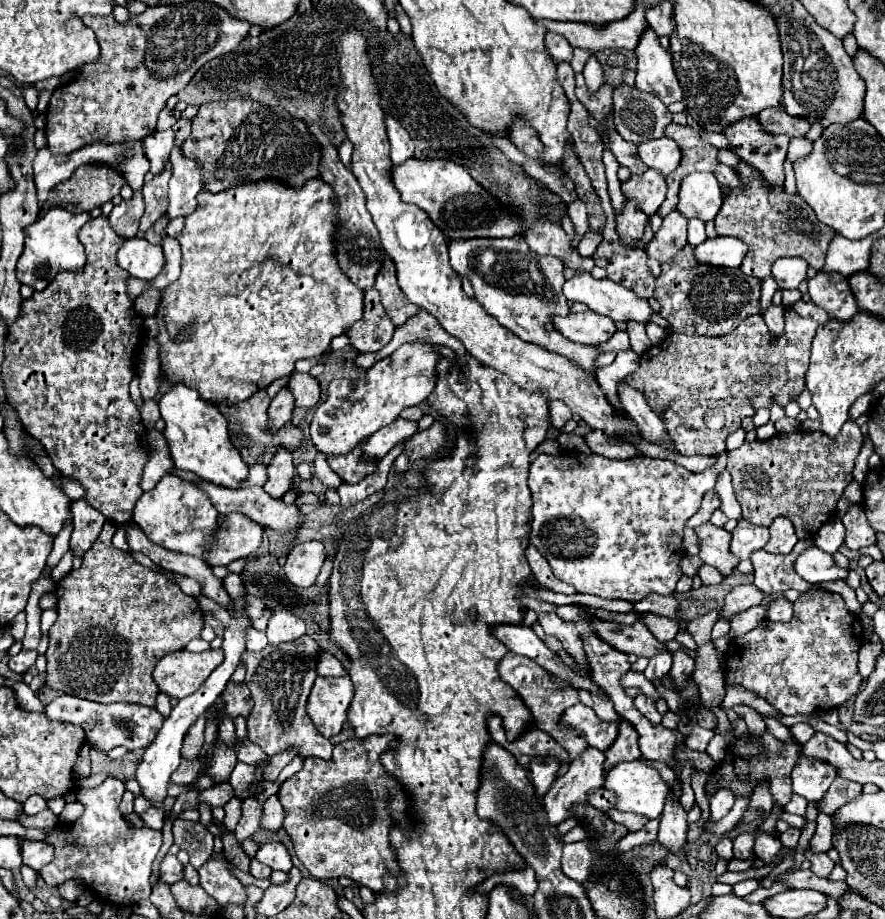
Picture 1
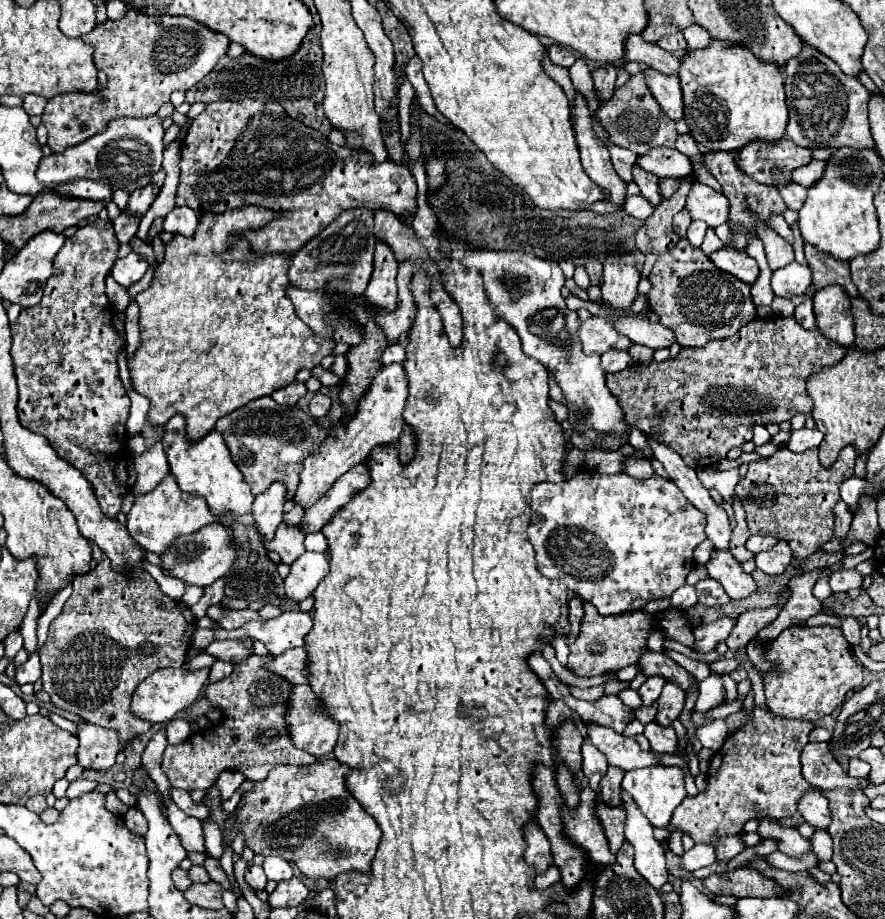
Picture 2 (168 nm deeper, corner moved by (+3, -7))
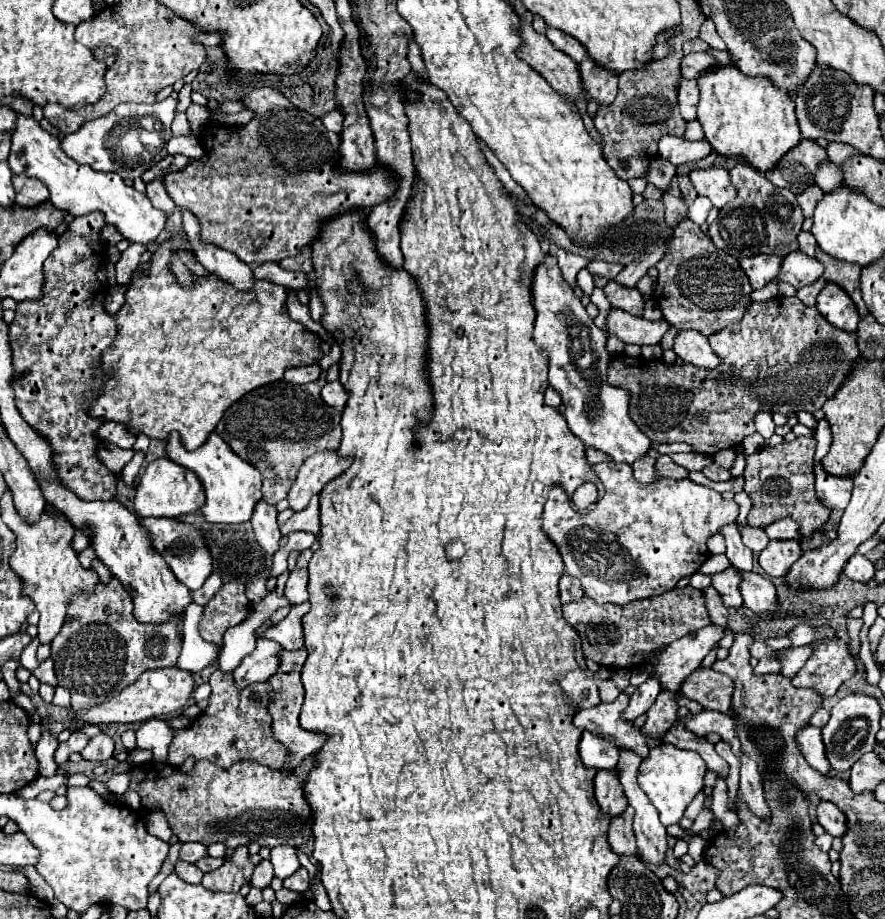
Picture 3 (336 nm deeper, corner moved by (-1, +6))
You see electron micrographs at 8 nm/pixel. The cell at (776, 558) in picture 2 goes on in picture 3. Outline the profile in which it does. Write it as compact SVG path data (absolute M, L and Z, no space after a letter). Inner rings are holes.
M770 541L760 553L758 563L770 577L784 577L792 563L802 557L802 547L798 541Z

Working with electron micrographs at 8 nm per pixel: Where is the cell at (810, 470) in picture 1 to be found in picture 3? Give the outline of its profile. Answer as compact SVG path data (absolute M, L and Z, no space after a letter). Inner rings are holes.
M798 437L796 441L784 441L776 447L760 447L754 455L746 457L744 471L744 491L752 499L752 509L748 513L748 525L768 527L770 523L792 517L800 523L800 533L810 539L830 517L830 509L818 503L814 493L814 437Z

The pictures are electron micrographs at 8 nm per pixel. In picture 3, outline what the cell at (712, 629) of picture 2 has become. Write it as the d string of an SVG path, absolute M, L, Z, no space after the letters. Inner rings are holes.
M706 625L692 635L686 635L658 657L658 663L652 671L652 677L658 679L664 691L680 693L682 683L690 677L690 673L700 665L700 661L708 655L708 651L724 637L724 629L716 625Z

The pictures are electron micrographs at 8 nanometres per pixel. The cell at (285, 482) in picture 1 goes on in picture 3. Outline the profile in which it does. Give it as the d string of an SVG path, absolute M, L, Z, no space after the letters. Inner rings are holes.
M260 501L256 505L256 509L254 509L252 519L250 519L254 535L256 535L256 541L270 555L280 549L280 537L282 537L280 531L278 531L276 515L278 515L278 511L276 511L274 505L268 505L266 501Z

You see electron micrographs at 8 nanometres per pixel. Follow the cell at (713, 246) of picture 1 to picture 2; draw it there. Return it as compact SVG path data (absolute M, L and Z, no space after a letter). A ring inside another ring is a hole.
M720 248L710 254L710 260L714 262L716 268L744 280L746 284L754 284L758 278L758 266L756 260L750 258L746 252L738 252L734 248Z

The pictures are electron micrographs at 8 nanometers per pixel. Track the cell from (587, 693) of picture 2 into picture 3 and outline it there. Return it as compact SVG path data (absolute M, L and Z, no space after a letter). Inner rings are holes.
M610 679L600 681L598 689L600 689L600 699L602 699L604 703L610 703L610 701L614 701L614 699L620 695L620 689L618 689Z

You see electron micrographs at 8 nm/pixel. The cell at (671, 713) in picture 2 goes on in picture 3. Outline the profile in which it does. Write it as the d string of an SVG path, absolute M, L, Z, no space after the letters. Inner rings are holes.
M662 691L646 713L646 723L640 729L642 735L648 739L662 741L662 735L666 735L666 731L676 723L676 711L676 695L670 691Z

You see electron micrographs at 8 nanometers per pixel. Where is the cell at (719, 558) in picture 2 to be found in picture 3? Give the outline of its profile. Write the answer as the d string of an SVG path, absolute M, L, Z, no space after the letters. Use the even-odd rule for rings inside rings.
M754 571L742 573L742 577L744 581L740 585L740 591L744 597L744 607L748 607L760 617L776 615L778 597L776 597L776 587L772 585L772 581Z

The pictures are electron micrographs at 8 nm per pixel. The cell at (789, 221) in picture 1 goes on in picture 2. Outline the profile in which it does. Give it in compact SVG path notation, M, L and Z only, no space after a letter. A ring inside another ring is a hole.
M804 244L806 260L814 272L814 286L816 290L828 286L828 284L840 284L850 298L858 296L856 286L850 280L850 264L846 260L834 260L832 256L826 256L824 252L818 252L818 248L812 248L812 244Z

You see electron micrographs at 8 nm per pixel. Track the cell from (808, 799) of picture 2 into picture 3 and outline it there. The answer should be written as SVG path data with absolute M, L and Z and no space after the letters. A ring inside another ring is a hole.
M822 801L818 805L818 823L834 837L846 835L846 815L830 801Z

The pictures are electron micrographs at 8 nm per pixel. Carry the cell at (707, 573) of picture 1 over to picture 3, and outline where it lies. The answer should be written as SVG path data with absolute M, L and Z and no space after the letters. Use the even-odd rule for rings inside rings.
M728 567L726 571L720 571L720 573L712 575L712 587L722 595L724 605L742 607L740 581L742 581L742 575L734 567Z

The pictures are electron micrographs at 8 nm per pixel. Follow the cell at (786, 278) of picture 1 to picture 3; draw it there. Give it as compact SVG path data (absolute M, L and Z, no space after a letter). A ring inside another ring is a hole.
M794 251L788 257L784 257L778 279L800 289L804 285L818 281L822 277L822 273L824 273L824 265L818 259L812 259L812 257L804 255L802 251Z

